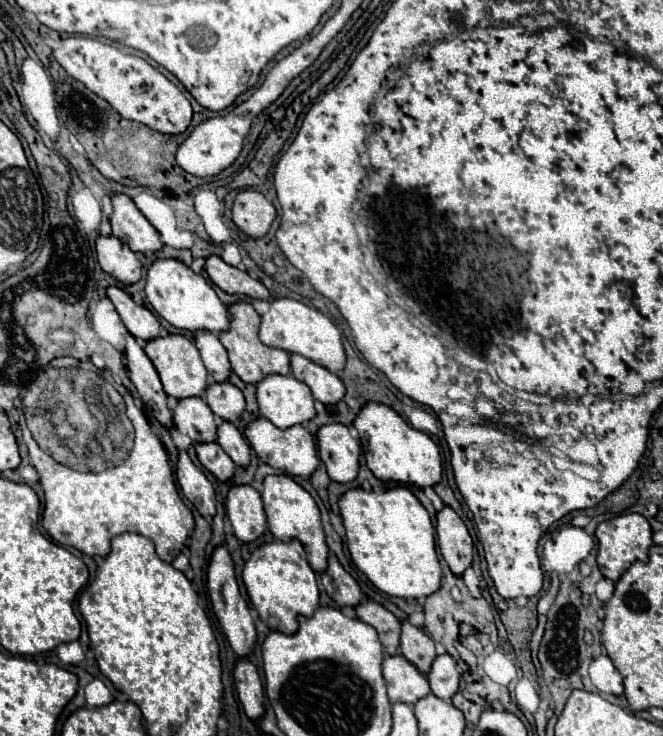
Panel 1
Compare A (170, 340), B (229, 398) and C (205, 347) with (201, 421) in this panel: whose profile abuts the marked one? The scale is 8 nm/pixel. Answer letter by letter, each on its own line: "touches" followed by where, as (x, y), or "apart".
A: touches (190, 396)
B: touches (210, 408)
C: apart

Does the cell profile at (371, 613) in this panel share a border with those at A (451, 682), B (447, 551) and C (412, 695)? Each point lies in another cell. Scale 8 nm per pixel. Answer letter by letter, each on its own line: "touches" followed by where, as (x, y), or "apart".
A: apart
B: apart
C: touches (391, 654)

